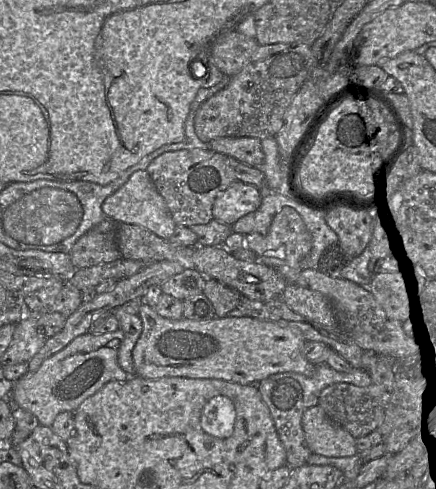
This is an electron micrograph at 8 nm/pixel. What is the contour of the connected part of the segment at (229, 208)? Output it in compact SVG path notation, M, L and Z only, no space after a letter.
M235 181L215 199L212 206L213 219L231 226L241 217L257 210L262 197L262 189Z

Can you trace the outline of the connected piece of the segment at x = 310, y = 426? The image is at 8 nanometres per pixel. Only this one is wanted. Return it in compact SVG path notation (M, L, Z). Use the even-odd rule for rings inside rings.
M320 405L305 408L301 423L312 453L327 457L346 457L358 452L355 438L329 418Z

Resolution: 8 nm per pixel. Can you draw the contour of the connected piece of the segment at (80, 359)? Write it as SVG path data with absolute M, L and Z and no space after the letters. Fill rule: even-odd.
M121 329L114 332L94 335L89 332L73 339L59 352L45 359L35 372L27 372L14 383L12 389L13 403L35 415L41 425L52 426L56 416L63 411L74 412L80 404L100 390L109 381L126 381L130 375L118 364L118 348L124 334Z

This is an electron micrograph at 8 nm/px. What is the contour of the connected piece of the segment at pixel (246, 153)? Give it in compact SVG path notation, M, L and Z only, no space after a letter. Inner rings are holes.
M253 137L215 138L208 143L208 148L251 167L260 166L264 160L261 140Z

